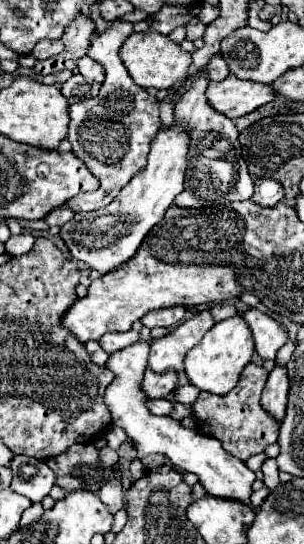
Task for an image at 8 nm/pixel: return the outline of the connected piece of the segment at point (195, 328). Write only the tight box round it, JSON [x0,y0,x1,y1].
[148,310,214,374]

